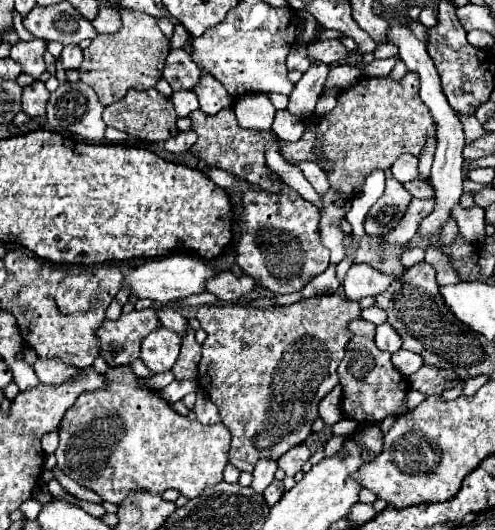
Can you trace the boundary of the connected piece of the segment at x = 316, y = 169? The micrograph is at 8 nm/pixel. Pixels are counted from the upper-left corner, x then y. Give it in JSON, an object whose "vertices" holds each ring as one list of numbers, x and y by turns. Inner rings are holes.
{"vertices":[[302,162,299,168,318,194,324,195,330,188,327,175,316,163]]}

